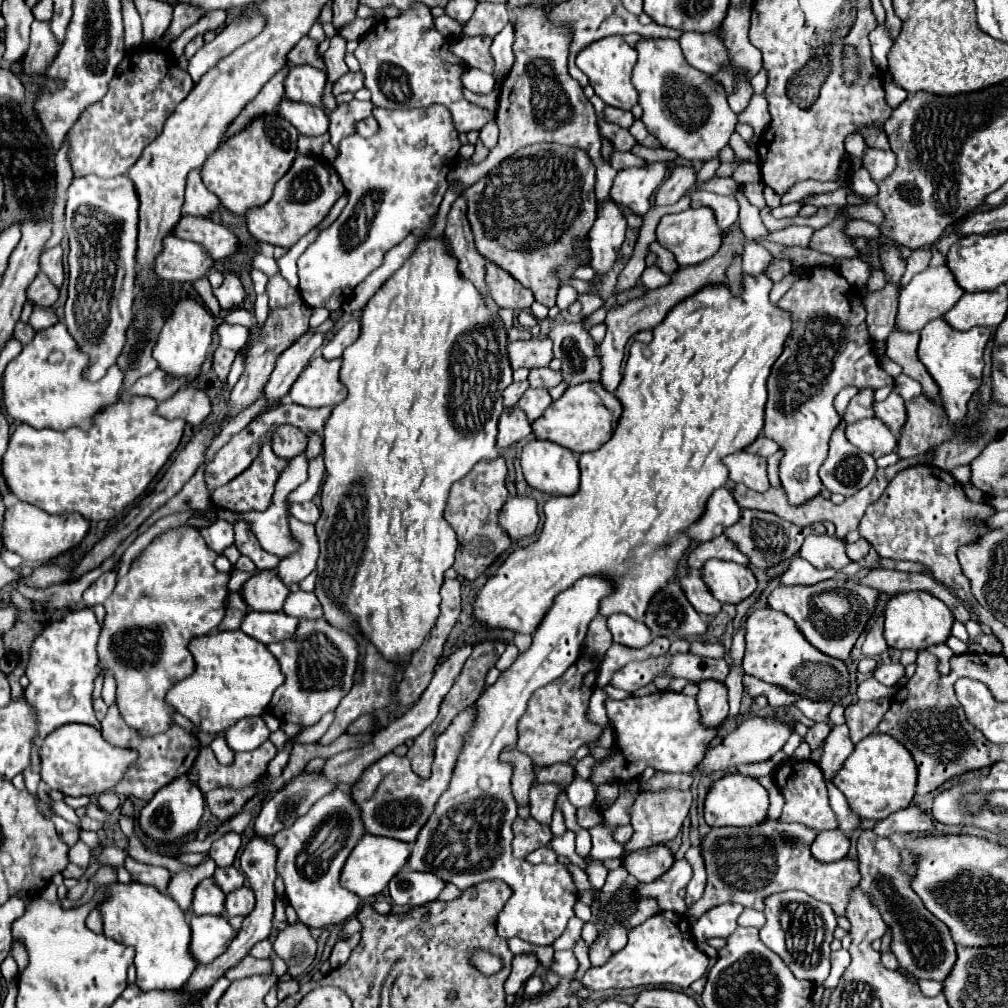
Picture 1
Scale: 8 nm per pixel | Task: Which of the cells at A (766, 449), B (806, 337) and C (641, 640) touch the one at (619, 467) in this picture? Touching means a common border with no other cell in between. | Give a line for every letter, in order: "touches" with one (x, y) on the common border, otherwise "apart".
A: touches (754, 440)
B: touches (774, 362)
C: touches (626, 615)

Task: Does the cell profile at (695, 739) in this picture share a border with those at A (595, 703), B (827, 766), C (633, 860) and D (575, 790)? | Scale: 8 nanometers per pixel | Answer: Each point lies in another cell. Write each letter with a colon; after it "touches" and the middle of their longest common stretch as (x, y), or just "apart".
A: touches (605, 709)
B: apart
C: apart
D: touches (592, 783)

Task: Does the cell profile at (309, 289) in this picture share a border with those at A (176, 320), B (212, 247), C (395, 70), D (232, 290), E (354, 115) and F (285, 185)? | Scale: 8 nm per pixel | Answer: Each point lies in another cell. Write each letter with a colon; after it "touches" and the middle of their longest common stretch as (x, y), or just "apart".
A: apart
B: apart
C: touches (423, 107)
D: apart
E: touches (344, 138)
F: touches (339, 176)

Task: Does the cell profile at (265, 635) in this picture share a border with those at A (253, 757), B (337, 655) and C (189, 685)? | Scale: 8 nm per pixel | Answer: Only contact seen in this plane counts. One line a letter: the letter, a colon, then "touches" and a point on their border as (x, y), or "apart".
A: apart
B: touches (286, 639)
C: touches (252, 637)

